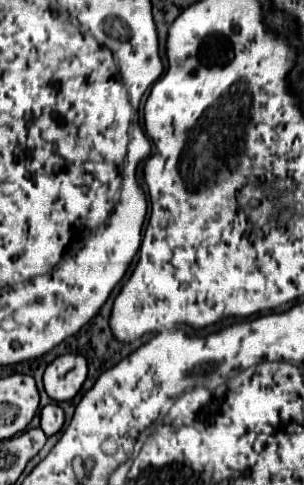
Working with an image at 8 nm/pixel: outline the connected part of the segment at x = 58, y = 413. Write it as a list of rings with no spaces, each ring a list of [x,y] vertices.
[[[49,404],[41,410],[41,430],[47,434],[47,436],[53,436],[57,434],[61,428],[63,428],[63,422],[65,422],[65,416],[63,416],[63,410],[57,406],[57,404]]]

